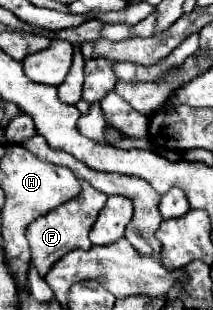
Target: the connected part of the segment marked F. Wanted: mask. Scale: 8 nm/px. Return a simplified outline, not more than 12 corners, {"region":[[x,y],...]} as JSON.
{"region":[[88,183],[78,197],[28,227],[42,275],[88,239],[106,195]]}

